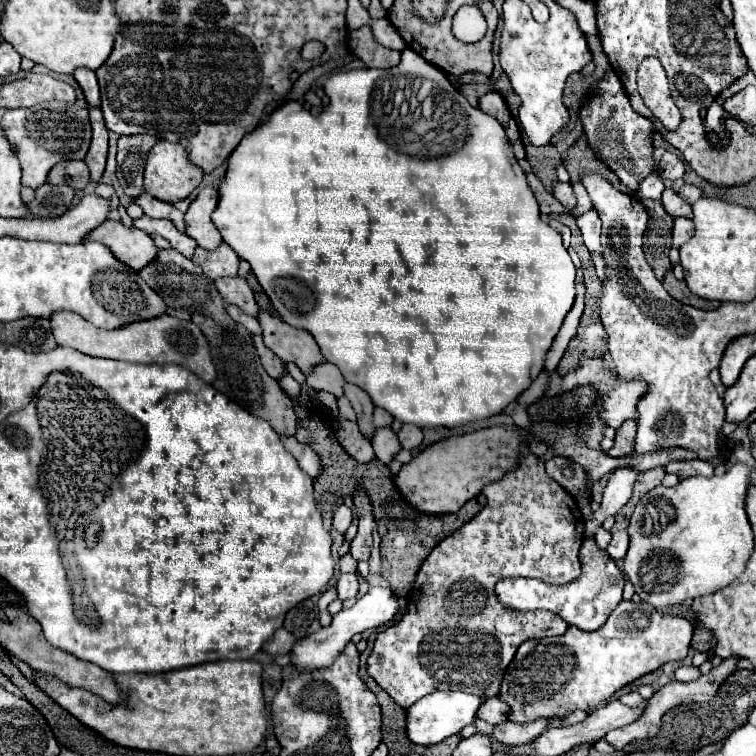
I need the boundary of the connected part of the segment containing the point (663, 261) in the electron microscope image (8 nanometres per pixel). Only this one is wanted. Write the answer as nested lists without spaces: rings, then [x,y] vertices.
[[[641,200],[649,212],[649,228],[643,240],[643,252],[651,264],[655,276],[663,280],[665,272],[671,268],[669,248],[671,248],[671,228],[673,216],[669,216],[659,200]]]

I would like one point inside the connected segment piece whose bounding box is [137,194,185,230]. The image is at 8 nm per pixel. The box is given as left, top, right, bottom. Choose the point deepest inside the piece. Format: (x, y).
(156, 208)

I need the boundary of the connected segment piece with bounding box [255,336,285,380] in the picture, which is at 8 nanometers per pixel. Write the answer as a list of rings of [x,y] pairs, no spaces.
[[[255,336],[255,348],[257,348],[257,354],[261,358],[261,364],[263,368],[267,370],[267,374],[275,380],[279,380],[283,374],[285,374],[285,364],[263,344],[263,338],[261,336]]]

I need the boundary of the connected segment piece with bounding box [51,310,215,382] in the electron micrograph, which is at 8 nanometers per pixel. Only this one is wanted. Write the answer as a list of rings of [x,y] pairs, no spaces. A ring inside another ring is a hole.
[[[61,310],[51,316],[51,326],[59,346],[67,346],[89,356],[113,358],[113,360],[125,360],[125,362],[137,362],[137,364],[179,364],[189,368],[205,382],[215,380],[215,366],[211,362],[209,344],[203,332],[191,320],[185,322],[169,314],[163,314],[153,320],[141,320],[139,324],[125,324],[115,330],[103,330],[89,324],[75,312]]]

